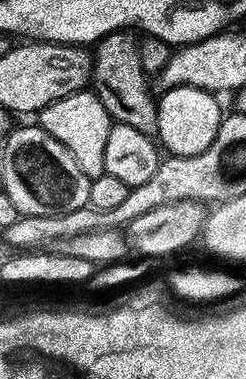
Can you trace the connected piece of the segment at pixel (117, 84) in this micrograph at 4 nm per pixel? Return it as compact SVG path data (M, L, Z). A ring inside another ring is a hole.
M120 30L108 34L96 43L93 50L91 84L112 121L123 122L131 128L138 129L143 135L153 138L158 132L157 102L147 88L148 77L141 66L138 41L129 34L132 33Z

